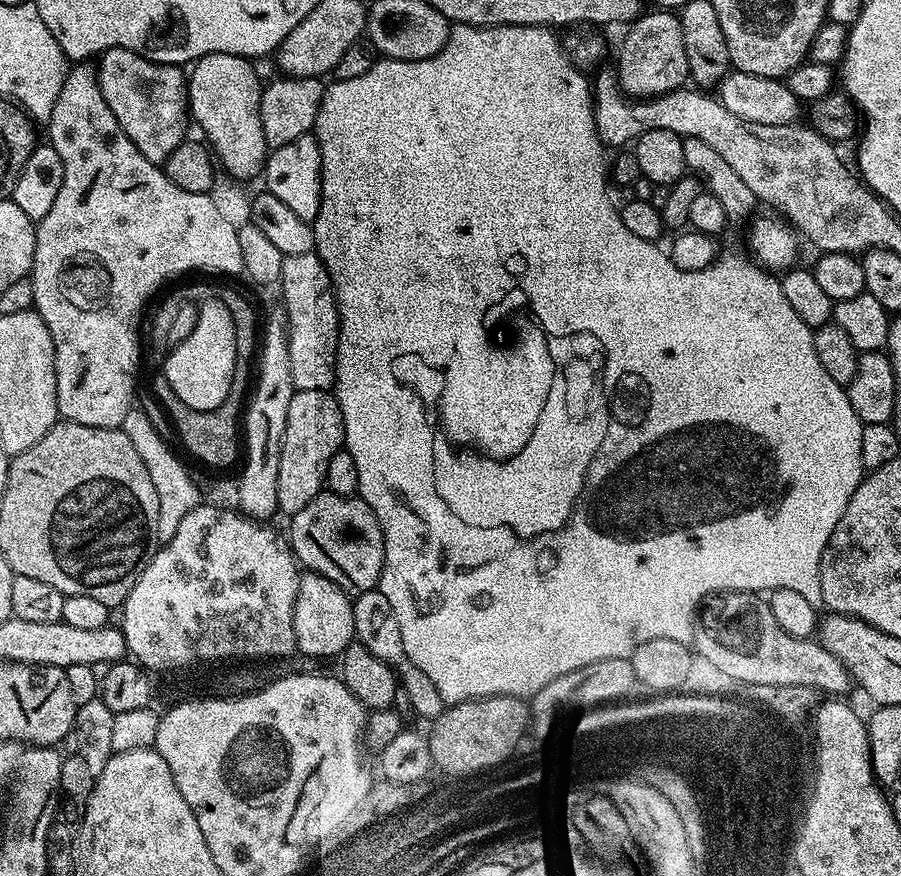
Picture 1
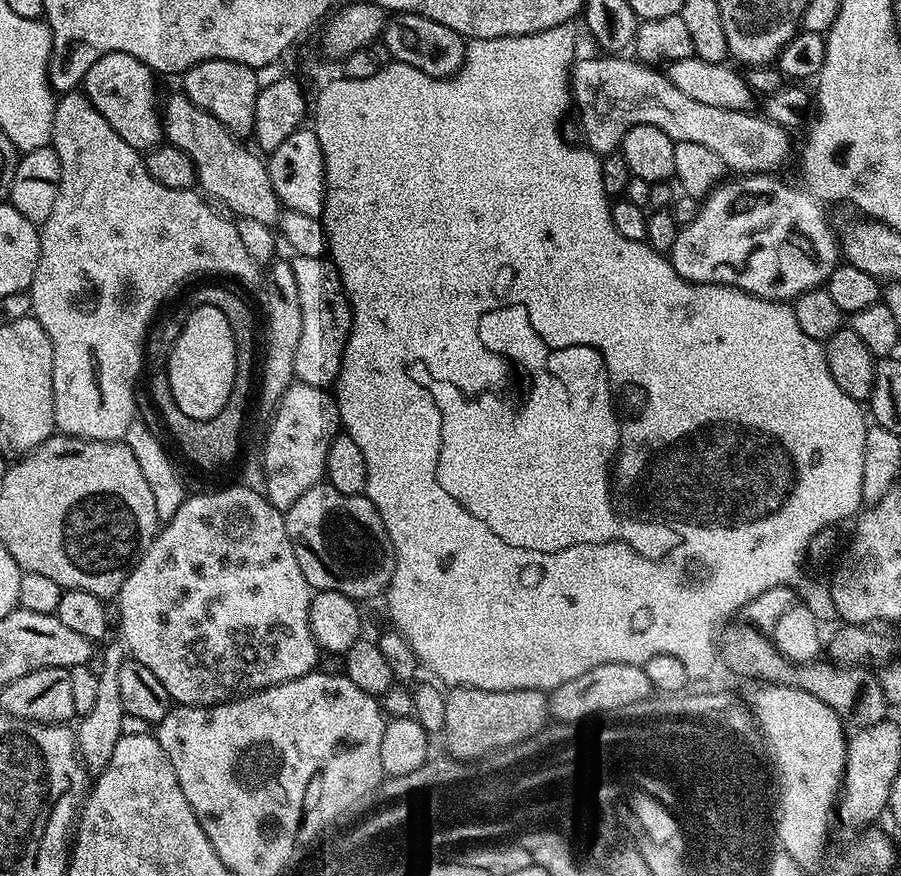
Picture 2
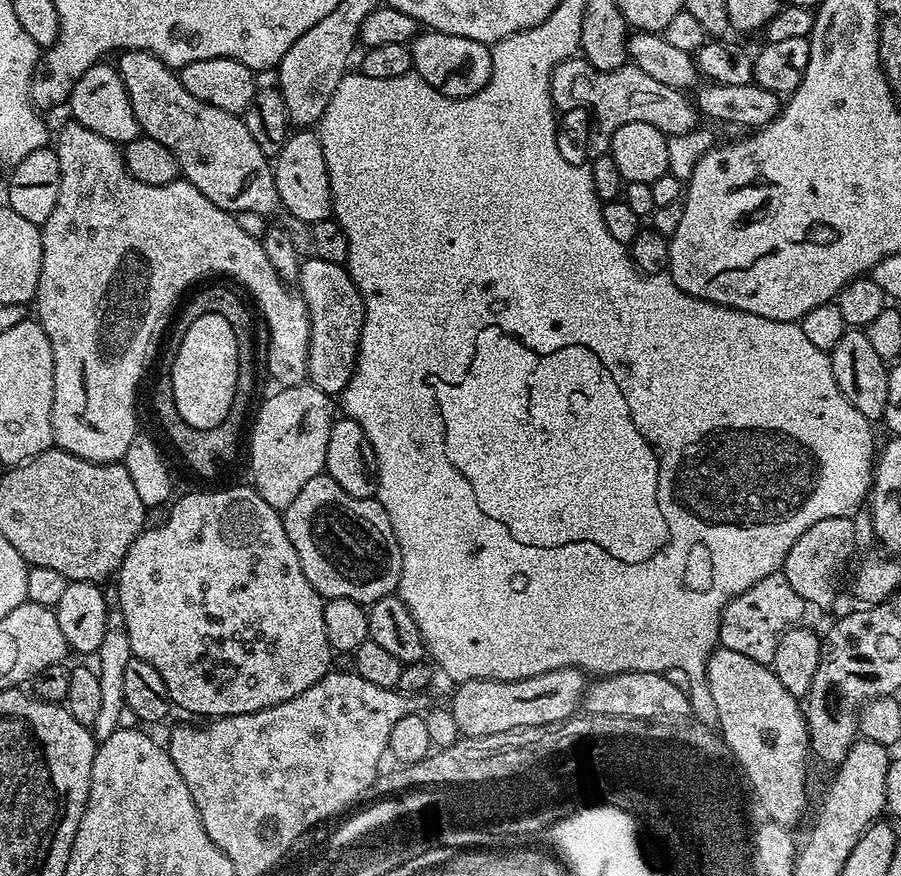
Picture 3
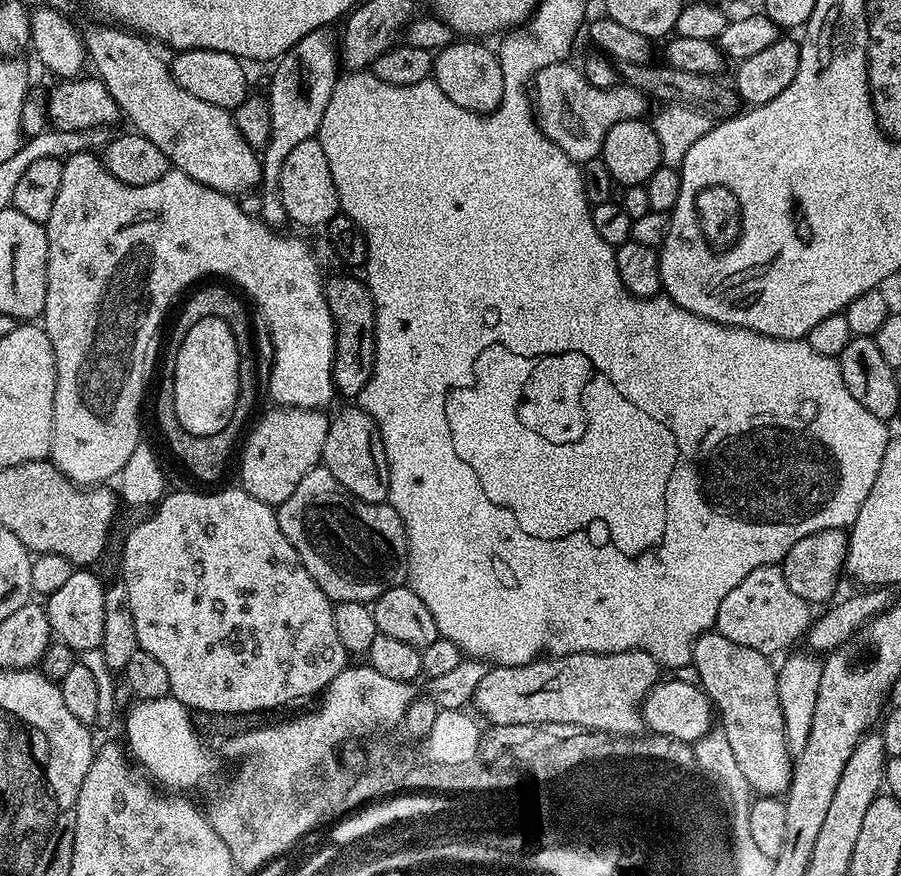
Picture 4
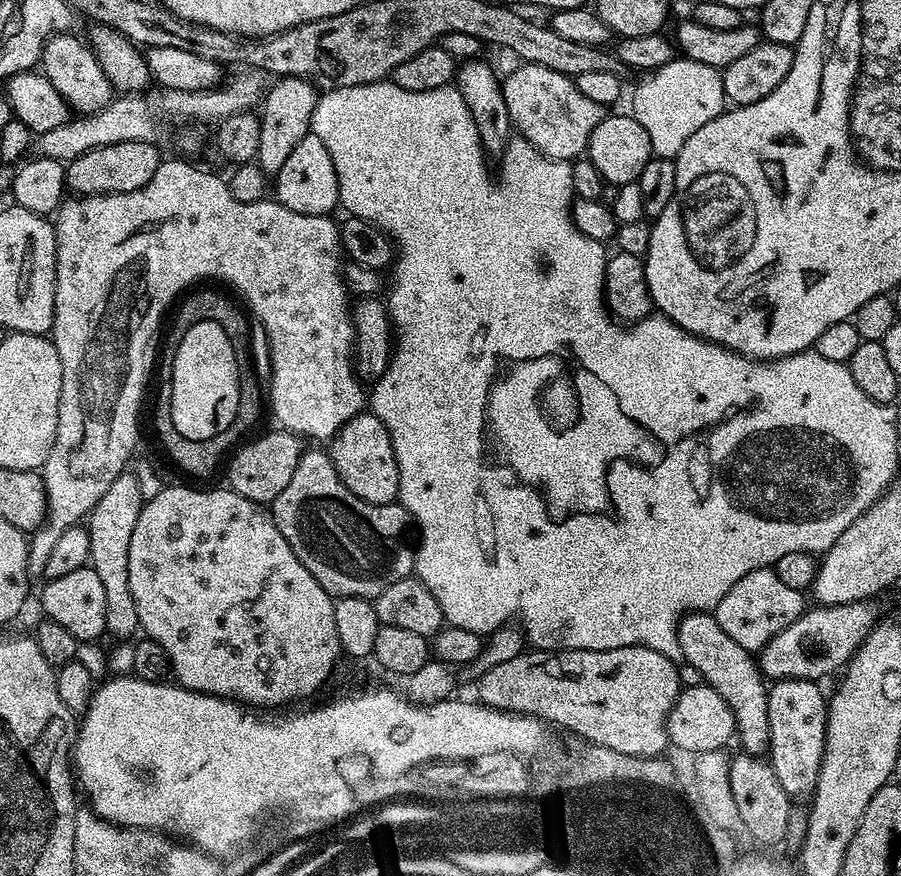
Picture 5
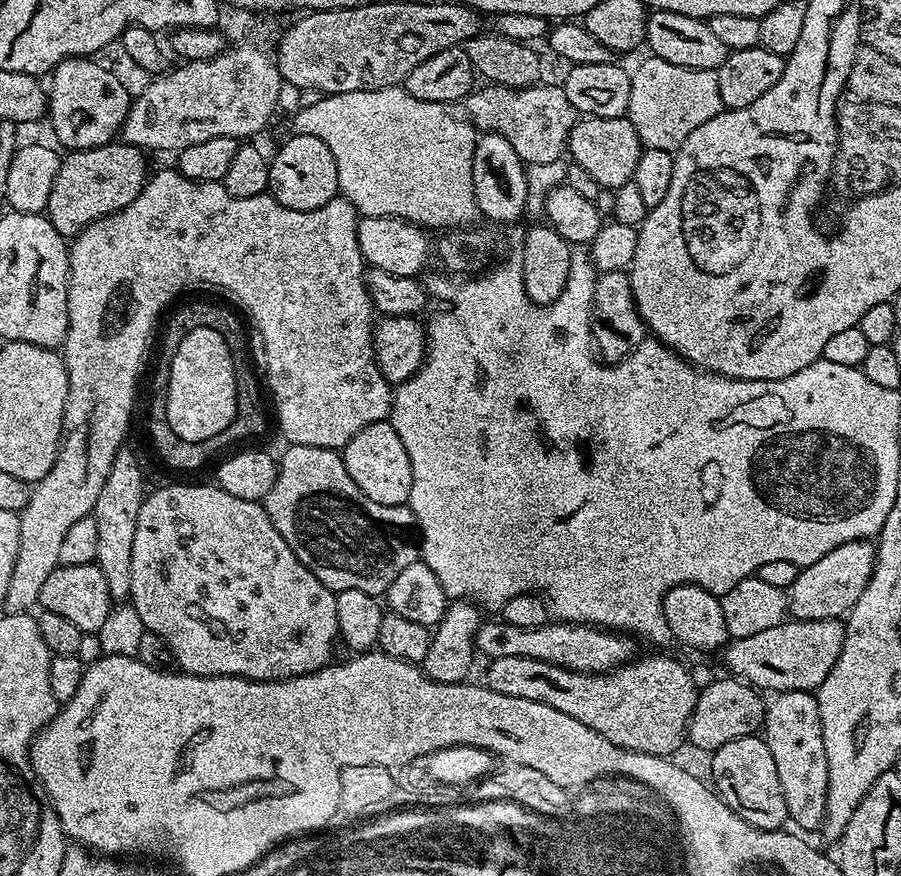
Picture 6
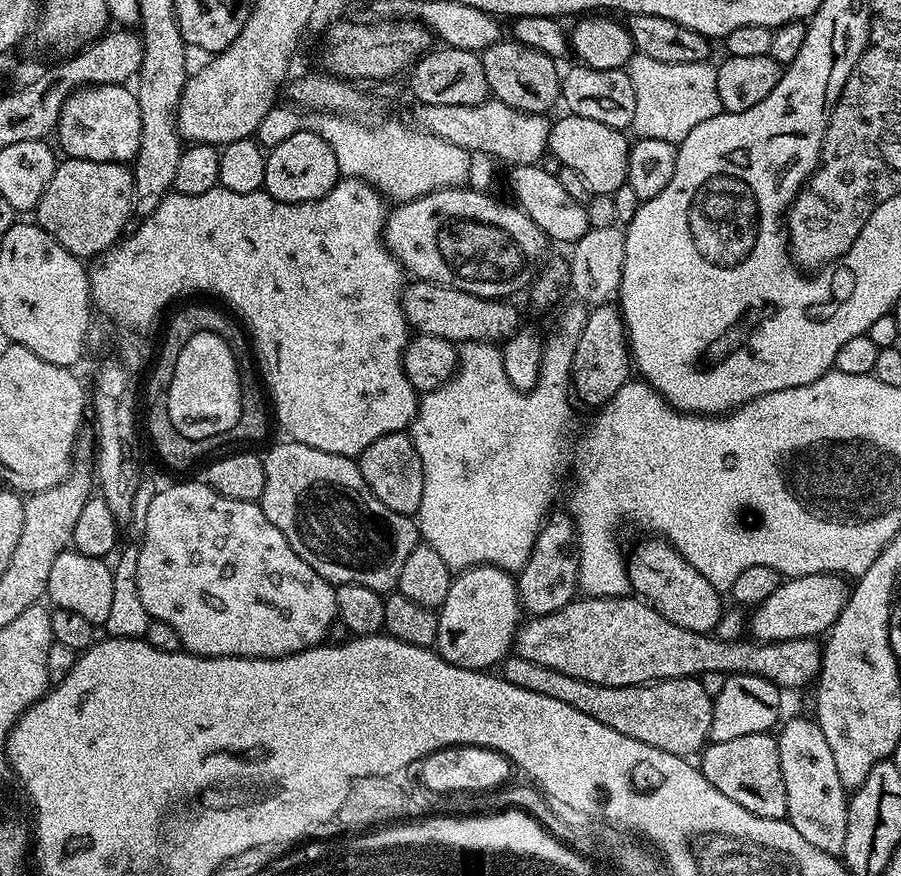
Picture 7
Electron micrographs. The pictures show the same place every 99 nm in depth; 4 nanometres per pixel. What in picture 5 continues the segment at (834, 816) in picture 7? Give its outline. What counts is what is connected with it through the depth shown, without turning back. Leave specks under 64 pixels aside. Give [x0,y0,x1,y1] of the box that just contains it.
[768,680,828,798]

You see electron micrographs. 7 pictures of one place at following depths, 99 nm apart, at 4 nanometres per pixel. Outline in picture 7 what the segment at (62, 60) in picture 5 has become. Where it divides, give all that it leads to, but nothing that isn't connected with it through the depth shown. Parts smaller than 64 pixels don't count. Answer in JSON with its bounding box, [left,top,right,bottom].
[55,84,142,164]

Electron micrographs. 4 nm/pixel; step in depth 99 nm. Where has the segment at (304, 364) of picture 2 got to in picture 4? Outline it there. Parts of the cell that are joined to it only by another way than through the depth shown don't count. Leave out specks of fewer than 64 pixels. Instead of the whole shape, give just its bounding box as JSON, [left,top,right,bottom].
[324,274,376,397]

